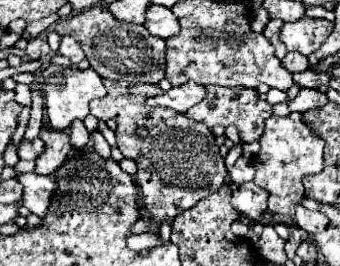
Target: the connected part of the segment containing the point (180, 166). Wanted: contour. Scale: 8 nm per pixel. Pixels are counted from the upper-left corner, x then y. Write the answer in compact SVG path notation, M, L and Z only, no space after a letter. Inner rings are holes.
M103 79L103 83L107 87L107 95L103 99L91 101L91 115L103 121L117 121L117 147L139 167L139 171L135 173L135 183L141 189L141 199L155 225L171 223L175 215L191 209L195 203L199 203L199 199L211 195L211 191L219 191L219 187L225 183L227 167L223 157L219 155L219 145L215 143L211 129L185 117L183 113L163 107L147 107L147 98L164 93L158 85L119 85L109 79ZM139 127L147 127L147 139L139 139L135 135Z

